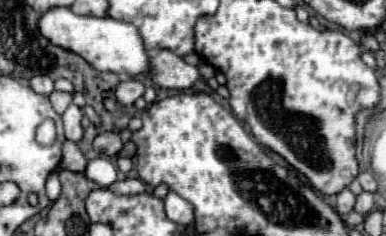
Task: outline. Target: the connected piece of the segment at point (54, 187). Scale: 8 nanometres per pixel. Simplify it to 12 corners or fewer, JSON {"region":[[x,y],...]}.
{"region":[[57,174],[47,178],[47,196],[49,200],[59,198],[61,184]]}

